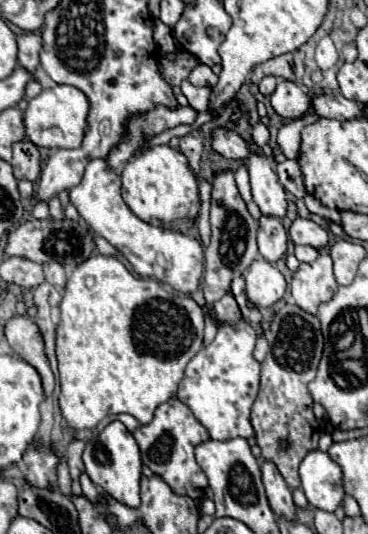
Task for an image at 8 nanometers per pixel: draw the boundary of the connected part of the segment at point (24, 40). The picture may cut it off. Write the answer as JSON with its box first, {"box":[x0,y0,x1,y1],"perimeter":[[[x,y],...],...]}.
{"box":[17,34,41,72],"perimeter":[[[23,34],[17,36],[19,44],[19,66],[27,72],[35,72],[39,66],[39,52],[41,52],[41,36],[39,34]]]}

